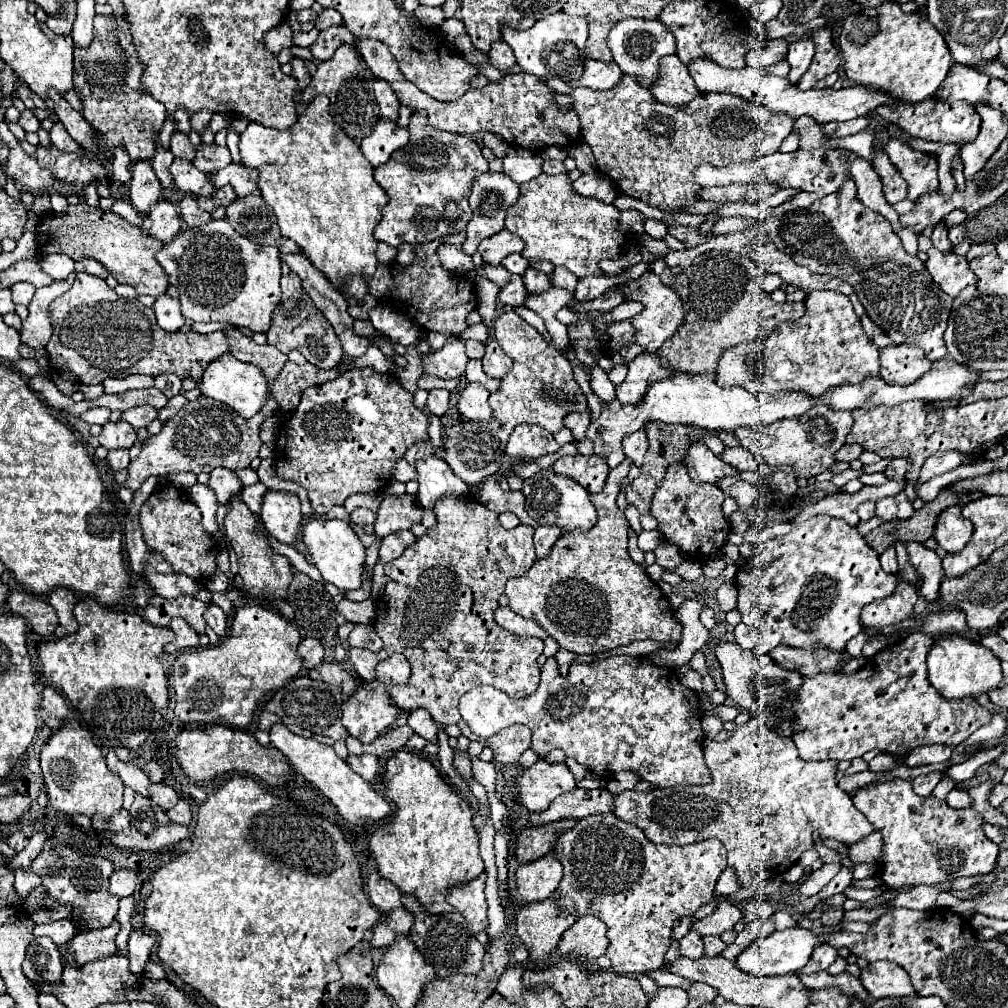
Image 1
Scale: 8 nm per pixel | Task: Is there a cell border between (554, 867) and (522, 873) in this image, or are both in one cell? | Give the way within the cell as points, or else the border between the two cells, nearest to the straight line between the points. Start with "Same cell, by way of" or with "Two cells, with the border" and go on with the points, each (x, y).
Same cell, by way of (548, 871)

